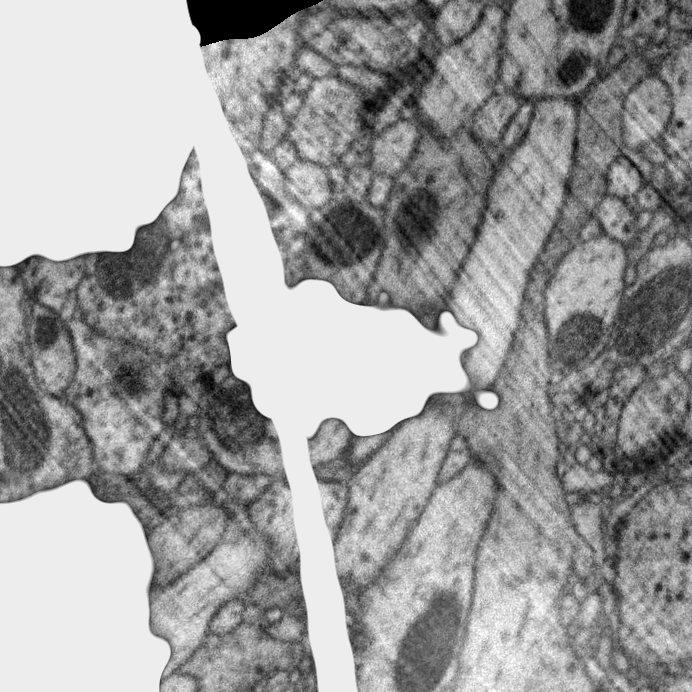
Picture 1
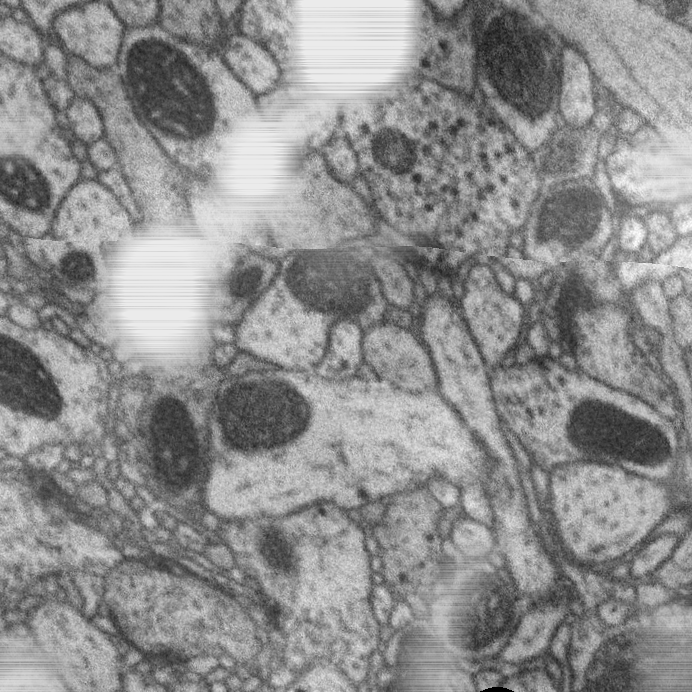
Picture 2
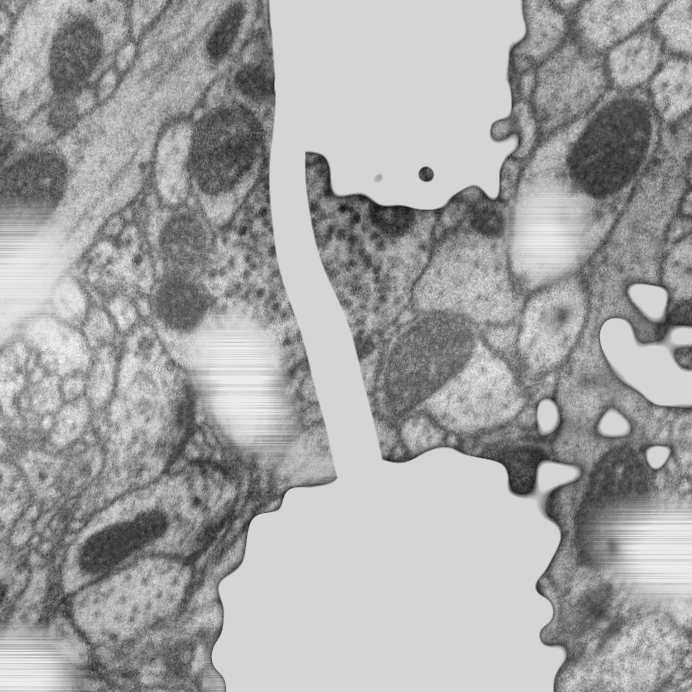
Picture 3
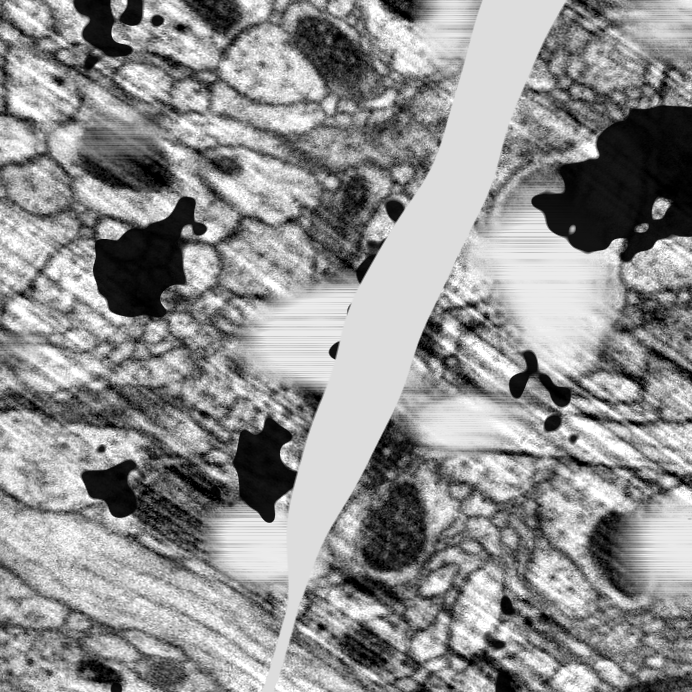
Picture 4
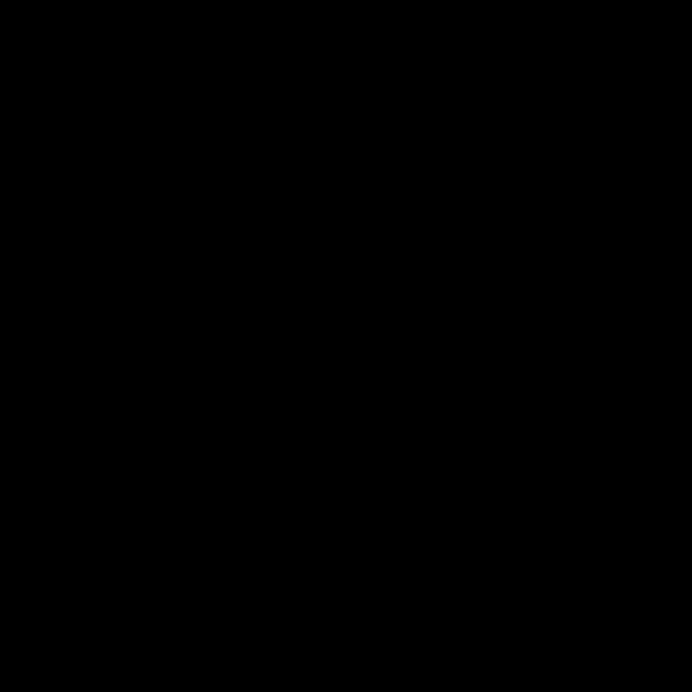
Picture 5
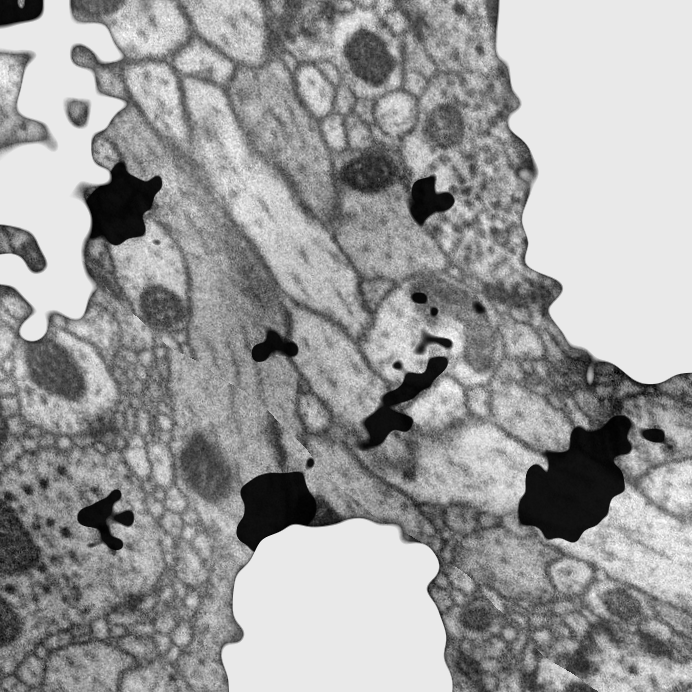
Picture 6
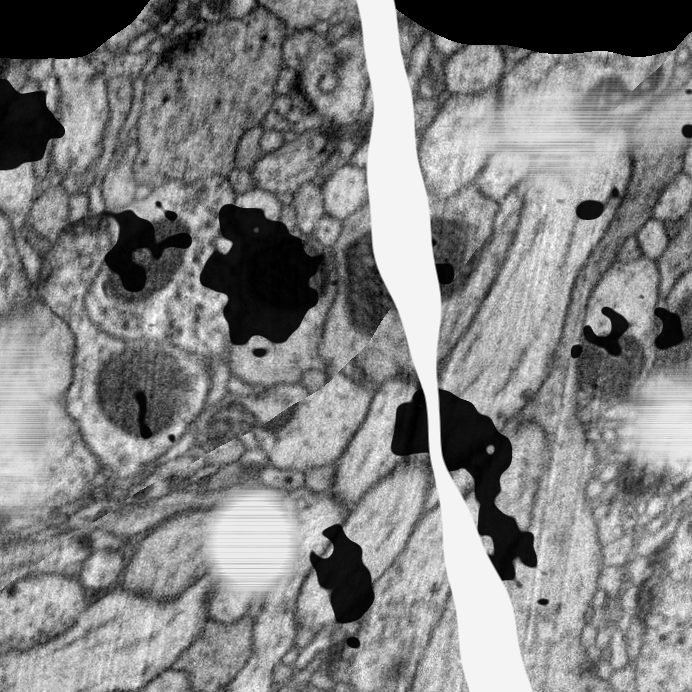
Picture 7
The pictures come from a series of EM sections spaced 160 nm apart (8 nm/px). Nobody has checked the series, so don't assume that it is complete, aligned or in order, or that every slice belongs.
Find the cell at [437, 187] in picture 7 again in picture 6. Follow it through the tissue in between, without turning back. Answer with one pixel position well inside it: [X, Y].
[234, 22]

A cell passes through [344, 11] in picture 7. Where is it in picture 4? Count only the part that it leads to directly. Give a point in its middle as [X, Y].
[8, 250]

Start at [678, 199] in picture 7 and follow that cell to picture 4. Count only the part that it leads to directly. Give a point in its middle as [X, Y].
[145, 81]

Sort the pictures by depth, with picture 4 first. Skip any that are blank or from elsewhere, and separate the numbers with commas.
4, 2, 3, 6, 1, 7

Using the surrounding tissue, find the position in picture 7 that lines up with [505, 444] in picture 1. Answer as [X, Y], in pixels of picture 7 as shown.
[537, 458]

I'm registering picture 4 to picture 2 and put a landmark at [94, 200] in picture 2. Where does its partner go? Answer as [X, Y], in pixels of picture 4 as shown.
[244, 72]

